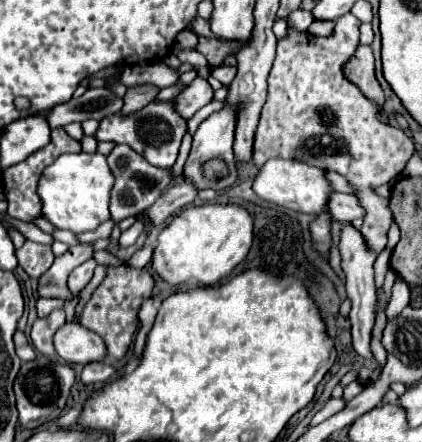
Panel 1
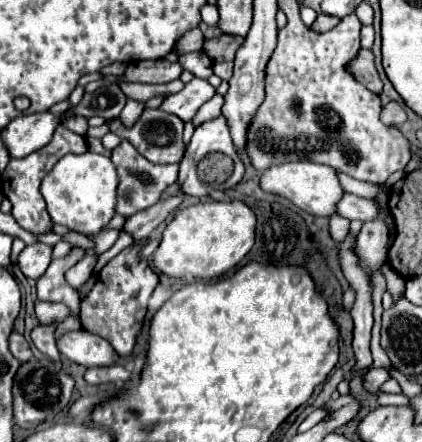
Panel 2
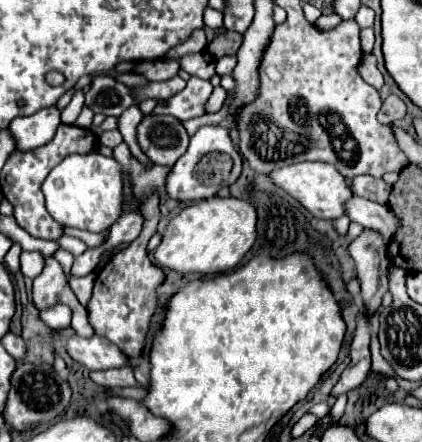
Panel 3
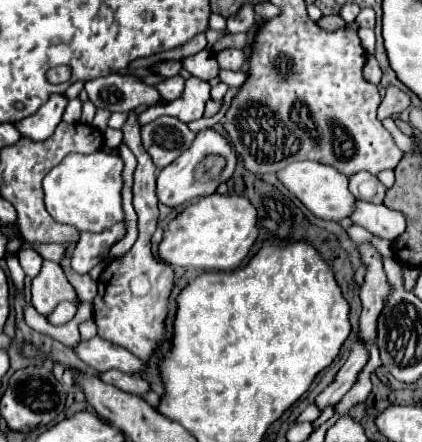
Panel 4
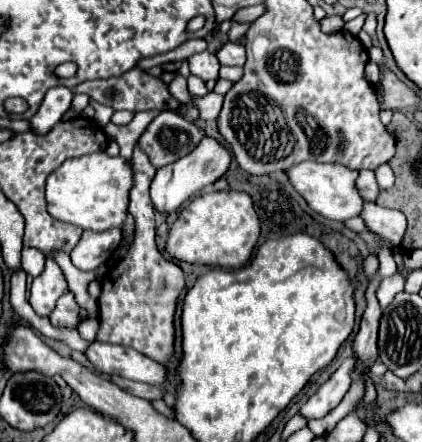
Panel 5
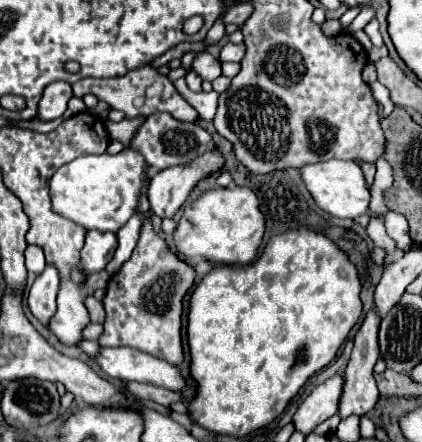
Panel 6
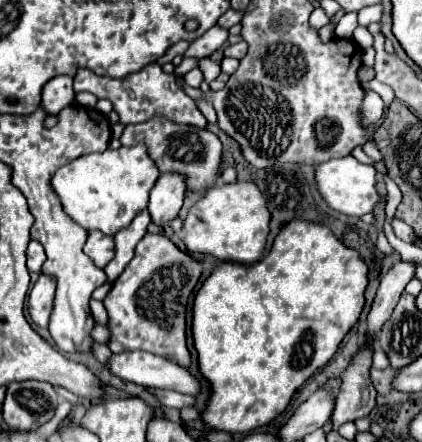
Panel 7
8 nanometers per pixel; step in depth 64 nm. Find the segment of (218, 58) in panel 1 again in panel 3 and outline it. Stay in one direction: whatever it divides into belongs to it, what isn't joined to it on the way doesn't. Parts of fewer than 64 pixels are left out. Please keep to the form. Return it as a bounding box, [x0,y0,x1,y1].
[206,32,242,58]

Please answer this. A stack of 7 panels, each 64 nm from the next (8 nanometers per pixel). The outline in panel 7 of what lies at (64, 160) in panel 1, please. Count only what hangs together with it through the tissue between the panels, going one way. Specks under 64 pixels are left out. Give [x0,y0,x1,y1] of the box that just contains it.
[52,144,160,236]

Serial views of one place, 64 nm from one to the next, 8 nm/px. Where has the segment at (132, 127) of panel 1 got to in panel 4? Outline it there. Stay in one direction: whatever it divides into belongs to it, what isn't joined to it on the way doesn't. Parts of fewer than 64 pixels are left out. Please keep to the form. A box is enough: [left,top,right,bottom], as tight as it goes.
[142,116,194,168]

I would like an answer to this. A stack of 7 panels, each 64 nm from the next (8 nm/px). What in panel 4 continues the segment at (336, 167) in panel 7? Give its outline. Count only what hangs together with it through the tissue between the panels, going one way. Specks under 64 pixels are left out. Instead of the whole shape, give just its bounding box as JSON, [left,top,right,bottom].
[278,162,356,222]

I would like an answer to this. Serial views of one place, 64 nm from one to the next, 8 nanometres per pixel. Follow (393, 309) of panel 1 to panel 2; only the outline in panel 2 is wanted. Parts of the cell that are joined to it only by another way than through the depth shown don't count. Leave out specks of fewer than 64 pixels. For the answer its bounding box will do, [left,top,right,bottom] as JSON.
[381,263,406,304]

